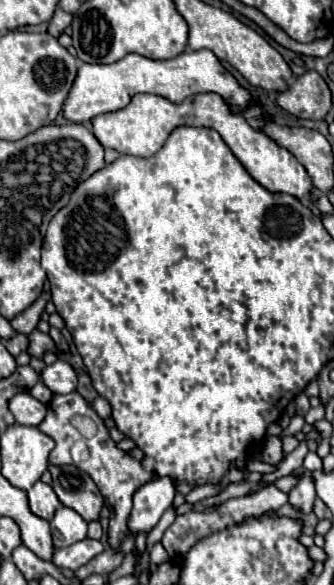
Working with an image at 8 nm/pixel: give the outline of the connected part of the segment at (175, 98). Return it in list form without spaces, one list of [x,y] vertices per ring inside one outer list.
[[[185,50],[171,60],[151,60],[141,54],[127,54],[115,64],[81,64],[75,84],[63,106],[63,114],[71,122],[87,122],[105,112],[117,112],[125,108],[135,94],[157,94],[173,104],[181,104],[193,94],[215,92],[219,94],[233,114],[247,112],[259,102],[249,88],[243,88],[231,72],[227,72],[211,50]]]

